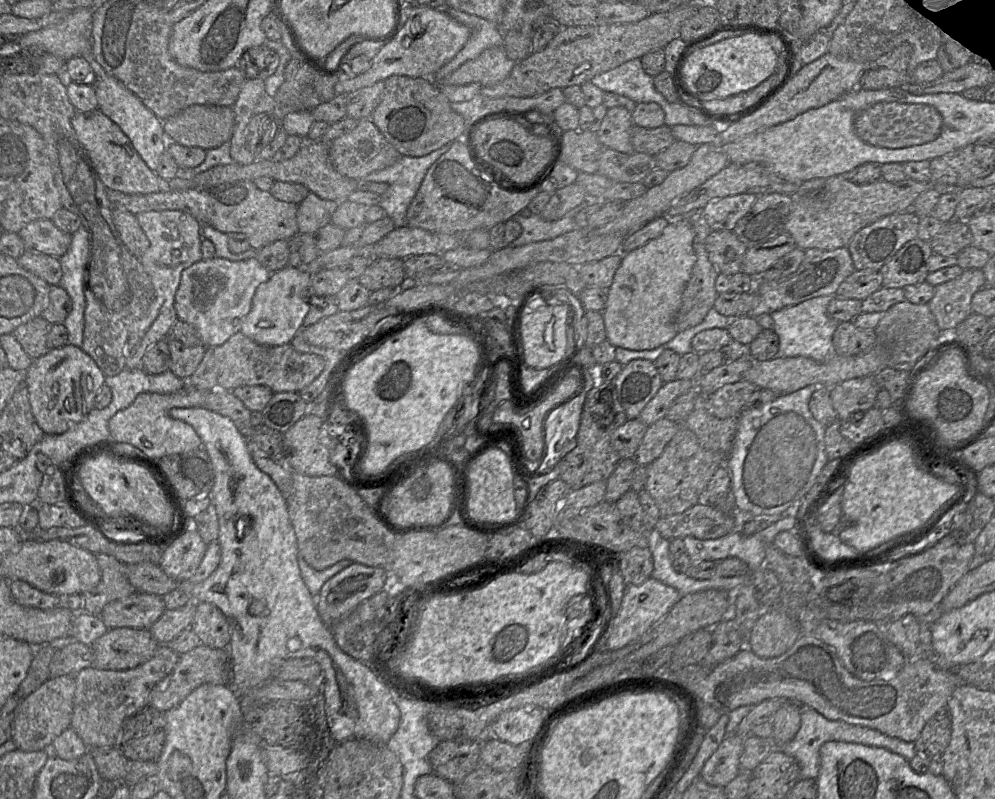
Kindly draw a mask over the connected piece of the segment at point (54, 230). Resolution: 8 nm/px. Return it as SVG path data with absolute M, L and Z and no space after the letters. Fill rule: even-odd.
M36 220L18 233L27 251L38 252L60 258L70 244L72 235L58 229L52 220Z

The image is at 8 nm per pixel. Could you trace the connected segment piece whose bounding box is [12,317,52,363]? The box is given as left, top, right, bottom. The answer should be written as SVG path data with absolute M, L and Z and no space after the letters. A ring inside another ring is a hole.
M36 317L13 331L12 335L28 356L30 363L49 351L47 335L51 325L42 317Z

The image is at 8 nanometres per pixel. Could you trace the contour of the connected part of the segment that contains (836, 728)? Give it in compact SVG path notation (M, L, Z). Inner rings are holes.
M802 708L801 726L796 736L783 747L776 747L775 749L780 749L785 754L796 759L801 769L801 779L816 780L820 771L820 748L823 744L830 741L858 743L885 748L904 757L908 761L911 761L918 753L915 743L887 736L868 727L849 724L843 721L831 721L810 708Z

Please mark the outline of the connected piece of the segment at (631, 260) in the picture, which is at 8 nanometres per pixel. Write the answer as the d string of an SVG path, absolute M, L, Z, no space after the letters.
M690 218L676 219L659 237L622 255L602 312L606 340L612 346L634 351L653 350L678 334L676 314L696 262L693 243Z

